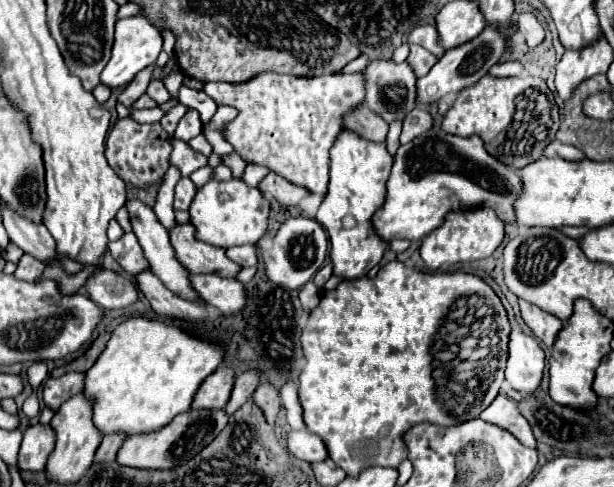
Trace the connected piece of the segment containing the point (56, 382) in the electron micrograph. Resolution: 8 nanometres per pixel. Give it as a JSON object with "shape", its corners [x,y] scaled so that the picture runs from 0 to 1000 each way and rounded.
{"shape":[[[111,764],[98,776],[78,776],[72,784],[72,825],[75,834],[94,842],[101,825],[107,825],[114,813],[130,805],[137,797],[140,768],[134,764]]]}

